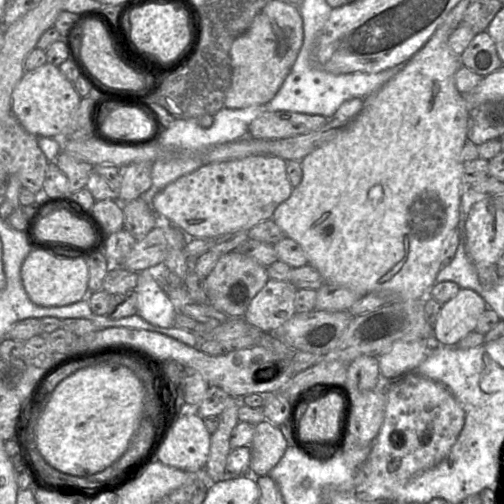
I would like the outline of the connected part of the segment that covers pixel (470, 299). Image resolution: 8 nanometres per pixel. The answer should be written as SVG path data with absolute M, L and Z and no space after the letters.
M460 288L453 298L441 305L432 326L437 344L454 345L475 331L477 322L486 308L485 300L477 292Z

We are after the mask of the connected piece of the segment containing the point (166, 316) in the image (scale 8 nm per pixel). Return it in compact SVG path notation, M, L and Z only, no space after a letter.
M156 270L139 272L135 291L137 314L145 321L161 328L174 325L177 304L160 287Z

